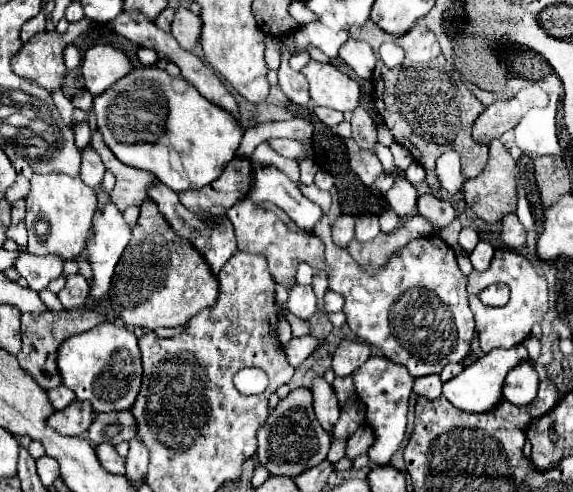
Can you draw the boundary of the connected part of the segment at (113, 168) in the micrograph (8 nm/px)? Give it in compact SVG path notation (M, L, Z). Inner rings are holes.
M99 128L93 130L89 146L101 156L105 168L107 168L109 172L113 172L115 178L117 178L115 188L113 188L113 192L111 192L111 202L113 202L119 210L125 210L127 206L141 206L141 204L147 200L147 190L149 190L149 186L157 184L159 180L157 180L153 174L145 172L145 170L127 166L127 164L123 164L121 160L117 160L115 154L105 146L105 140L101 138L101 130L99 130Z

